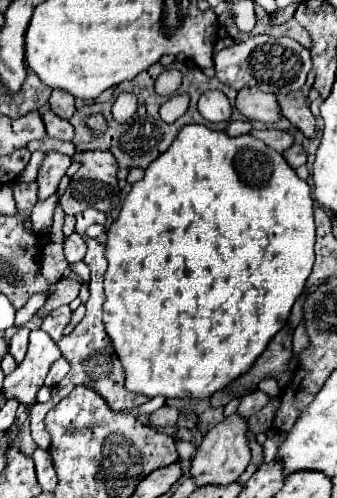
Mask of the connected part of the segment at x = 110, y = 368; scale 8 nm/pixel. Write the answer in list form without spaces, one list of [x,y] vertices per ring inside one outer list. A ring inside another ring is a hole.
[[[86,209],[84,213],[78,213],[76,215],[76,233],[84,237],[86,241],[86,257],[84,257],[84,263],[90,267],[90,299],[86,303],[86,315],[84,319],[74,327],[74,331],[70,335],[66,335],[64,339],[60,339],[56,345],[58,349],[62,351],[62,357],[70,363],[70,371],[68,375],[52,389],[52,399],[48,403],[38,403],[36,407],[30,407],[30,421],[32,421],[32,437],[36,441],[38,447],[42,449],[48,449],[48,431],[44,429],[44,417],[46,413],[56,405],[60,403],[66,395],[70,395],[70,391],[78,385],[84,385],[88,389],[94,389],[98,395],[102,395],[102,399],[108,403],[108,407],[112,411],[130,411],[142,403],[146,403],[148,399],[142,397],[142,395],[134,395],[130,391],[126,391],[124,387],[124,375],[122,375],[122,365],[118,363],[116,355],[114,355],[114,349],[110,347],[110,339],[104,331],[104,325],[102,325],[102,303],[104,303],[104,291],[102,291],[102,281],[104,281],[104,271],[106,271],[106,257],[104,257],[104,251],[106,251],[106,233],[108,233],[108,227],[106,227],[106,215],[96,211],[96,209]],[[90,225],[102,225],[104,231],[100,237],[92,239],[86,235],[86,229]]]

